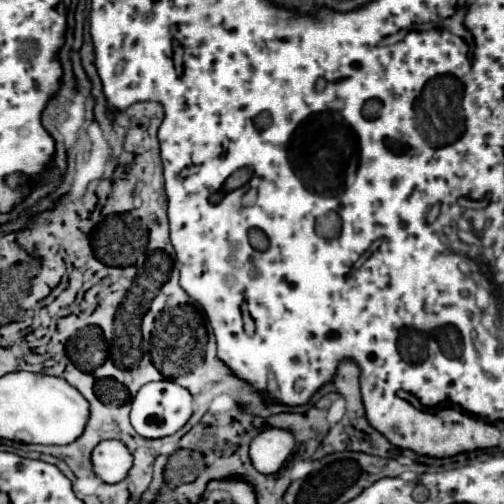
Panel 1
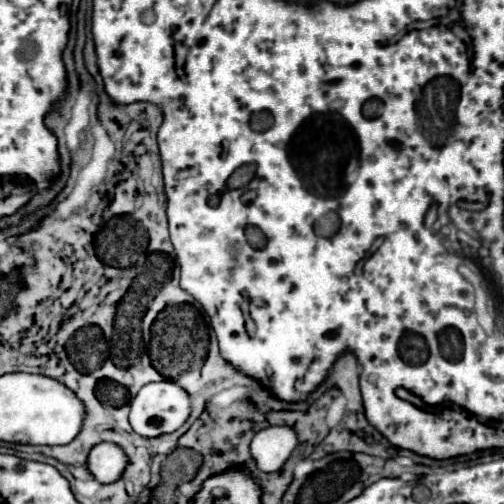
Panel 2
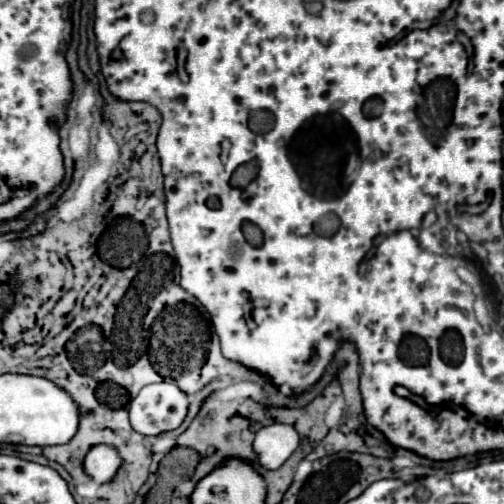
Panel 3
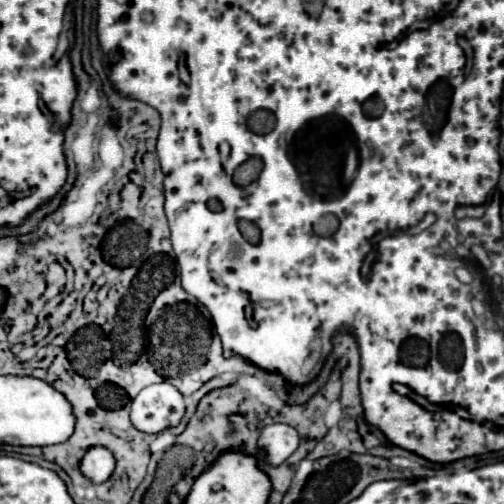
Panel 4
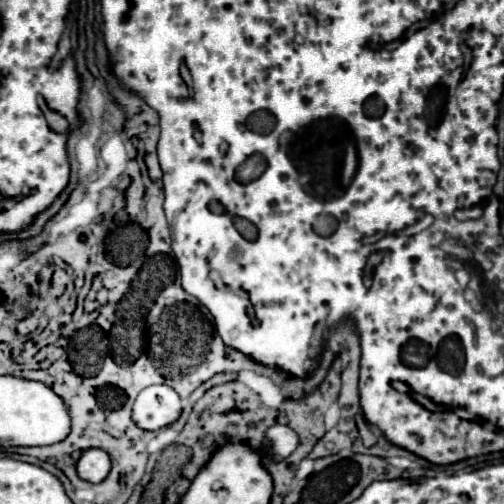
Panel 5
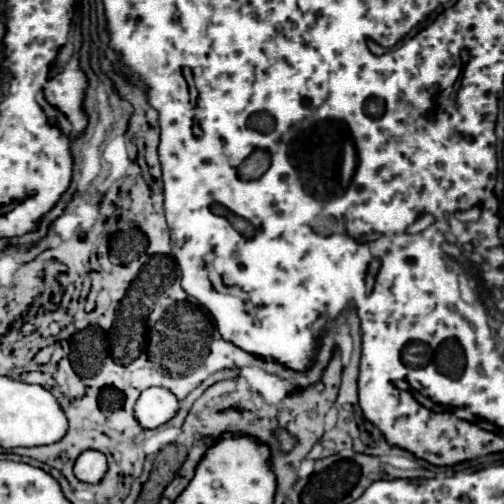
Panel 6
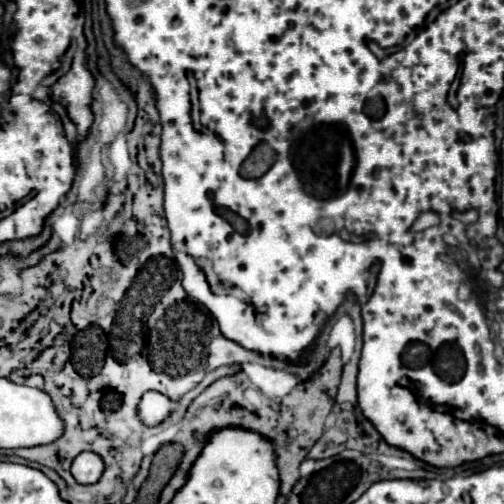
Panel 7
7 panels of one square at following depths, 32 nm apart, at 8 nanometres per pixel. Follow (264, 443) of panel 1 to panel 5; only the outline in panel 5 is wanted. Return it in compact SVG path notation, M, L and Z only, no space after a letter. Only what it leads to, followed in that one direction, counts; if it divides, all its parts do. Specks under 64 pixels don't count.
M280 424L268 430L268 440L276 458L286 458L298 446L298 436L288 426L280 426Z

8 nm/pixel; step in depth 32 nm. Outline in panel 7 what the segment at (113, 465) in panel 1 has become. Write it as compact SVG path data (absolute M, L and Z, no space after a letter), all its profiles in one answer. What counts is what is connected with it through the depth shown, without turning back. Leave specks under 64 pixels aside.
M82 452L72 460L70 472L74 476L74 480L78 484L94 484L98 482L100 474L104 470L104 464L100 460L100 456L92 454L92 452Z

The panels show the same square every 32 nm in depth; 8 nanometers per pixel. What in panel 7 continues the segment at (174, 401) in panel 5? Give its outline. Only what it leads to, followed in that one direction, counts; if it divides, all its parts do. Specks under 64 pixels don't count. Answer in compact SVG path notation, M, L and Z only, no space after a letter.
M144 394L142 402L138 406L138 412L140 412L144 424L156 426L170 414L172 408L174 408L174 402L164 398L162 394Z

